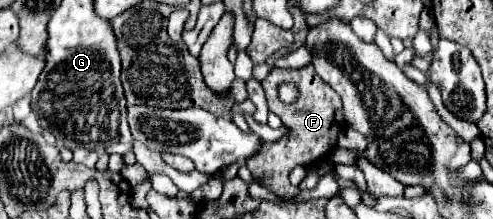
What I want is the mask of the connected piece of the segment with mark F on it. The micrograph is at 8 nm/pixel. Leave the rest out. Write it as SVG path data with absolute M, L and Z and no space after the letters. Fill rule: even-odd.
M306 65L296 71L272 69L268 73L268 77L262 81L262 87L264 87L266 99L268 99L268 109L282 119L282 123L290 129L290 133L276 143L264 143L264 147L252 159L246 161L246 167L250 169L250 173L258 185L266 187L282 201L294 199L300 193L296 187L288 185L288 173L296 165L312 165L312 163L322 161L324 155L328 155L332 151L332 147L336 145L336 139L342 131L342 121L336 119L336 123L334 123L334 99L336 99L336 109L340 107L340 99L334 95L326 95L326 93L332 93L332 87L314 85L314 83L322 83L322 79L316 75L316 69L312 65ZM290 73L310 73L310 77L296 79L300 83L304 81L310 85L298 87L298 97L294 103L282 103L278 97L278 87L280 87L280 83L290 83Z

